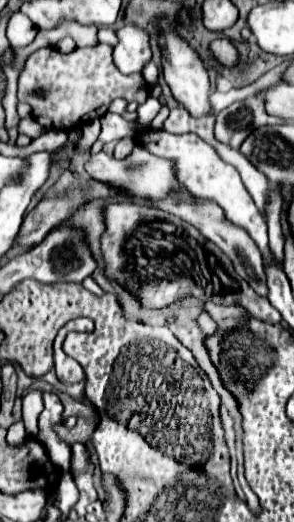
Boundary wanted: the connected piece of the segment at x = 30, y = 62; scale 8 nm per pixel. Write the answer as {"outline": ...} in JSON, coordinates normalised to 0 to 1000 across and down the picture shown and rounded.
{"outline":[[[354,82],[252,94],[231,105],[204,102],[190,90],[122,94],[95,105],[61,148],[61,193],[109,205],[116,232],[156,251],[245,247],[265,243],[265,236],[340,228],[395,186],[483,201],[503,186],[503,163],[483,144],[415,144],[401,128],[388,128],[381,90]]]}

